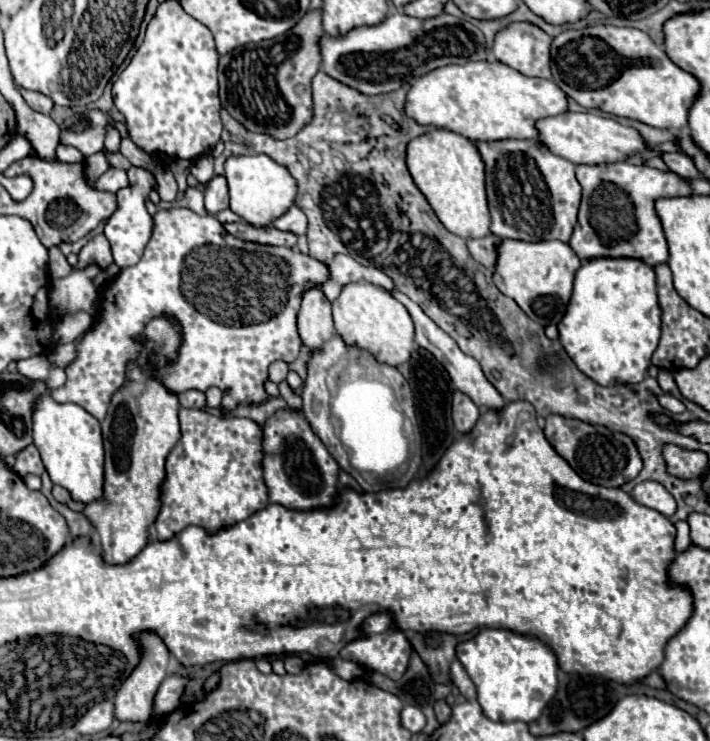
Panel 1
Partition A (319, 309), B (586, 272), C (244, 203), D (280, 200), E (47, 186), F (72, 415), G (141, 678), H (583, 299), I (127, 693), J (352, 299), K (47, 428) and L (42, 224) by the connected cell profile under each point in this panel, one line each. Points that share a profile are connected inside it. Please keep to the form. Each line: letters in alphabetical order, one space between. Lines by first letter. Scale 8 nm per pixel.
A
B H
C D
E L
F K
G I
J

